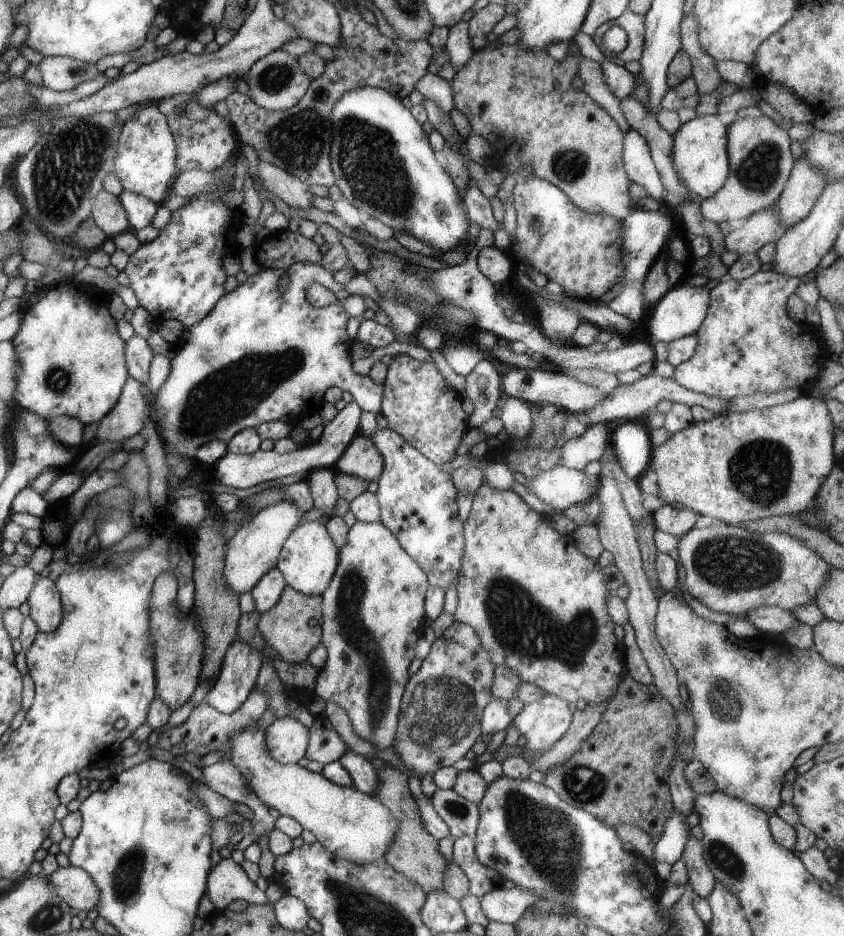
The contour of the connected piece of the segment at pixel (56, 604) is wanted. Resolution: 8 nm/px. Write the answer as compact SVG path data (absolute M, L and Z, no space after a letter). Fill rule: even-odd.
M39 576L27 600L38 631L54 632L62 620L61 593L49 577Z

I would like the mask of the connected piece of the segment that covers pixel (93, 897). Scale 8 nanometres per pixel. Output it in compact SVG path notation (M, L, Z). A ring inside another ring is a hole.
M70 865L67 868L58 867L50 876L53 891L72 908L85 912L94 910L99 903L99 890L93 878L80 867Z

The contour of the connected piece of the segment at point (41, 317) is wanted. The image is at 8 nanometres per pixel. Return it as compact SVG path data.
M72 278L46 288L40 300L24 310L17 335L11 340L19 358L14 402L16 407L38 413L47 421L57 416L79 418L86 425L100 422L118 404L128 382L124 364L124 340L116 330L116 322L108 312L106 298L88 294Z

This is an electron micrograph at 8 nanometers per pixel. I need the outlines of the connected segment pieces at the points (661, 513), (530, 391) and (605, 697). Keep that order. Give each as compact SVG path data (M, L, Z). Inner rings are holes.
M666 504L650 515L653 518L657 530L674 535L679 539L694 529L698 514L686 507L678 510L678 508L675 508L673 505Z
M514 367L502 378L502 390L504 395L526 401L532 404L545 405L549 402L560 410L579 413L596 406L606 395L596 387L579 383L560 372L545 371L542 369L518 369Z
M486 480L477 489L468 518L463 522L465 547L461 573L456 582L458 605L453 617L456 621L469 624L476 630L482 646L486 649L496 667L514 669L523 681L536 684L536 686L543 688L547 694L563 698L570 704L572 702L577 702L580 705L588 703L608 704L608 700L615 695L618 683L626 673L626 668L622 662L620 650L616 649L618 644L616 644L617 639L614 635L615 624L607 611L607 599L611 595L604 581L604 575L602 575L603 566L598 560L584 556L574 544L573 537L559 534L554 529L551 518L532 509L514 491L494 490L487 486Z

